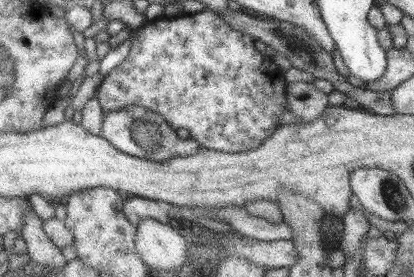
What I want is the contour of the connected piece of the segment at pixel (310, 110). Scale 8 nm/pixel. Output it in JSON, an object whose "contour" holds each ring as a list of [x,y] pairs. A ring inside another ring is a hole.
{"contour":[[[296,81],[285,86],[288,111],[296,118],[294,125],[316,119],[328,106],[327,94],[314,88],[312,82]]]}

